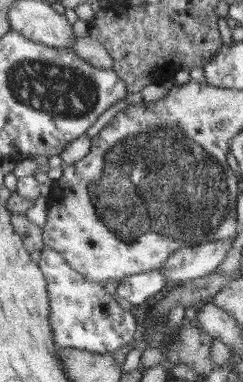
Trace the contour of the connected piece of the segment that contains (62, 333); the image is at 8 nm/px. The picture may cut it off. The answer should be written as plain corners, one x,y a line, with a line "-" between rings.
52,248
41,251
40,267
48,280
50,300
49,324
59,349
76,348
104,354
119,350
134,340
135,310
124,310
100,282
90,281
74,270
62,255

